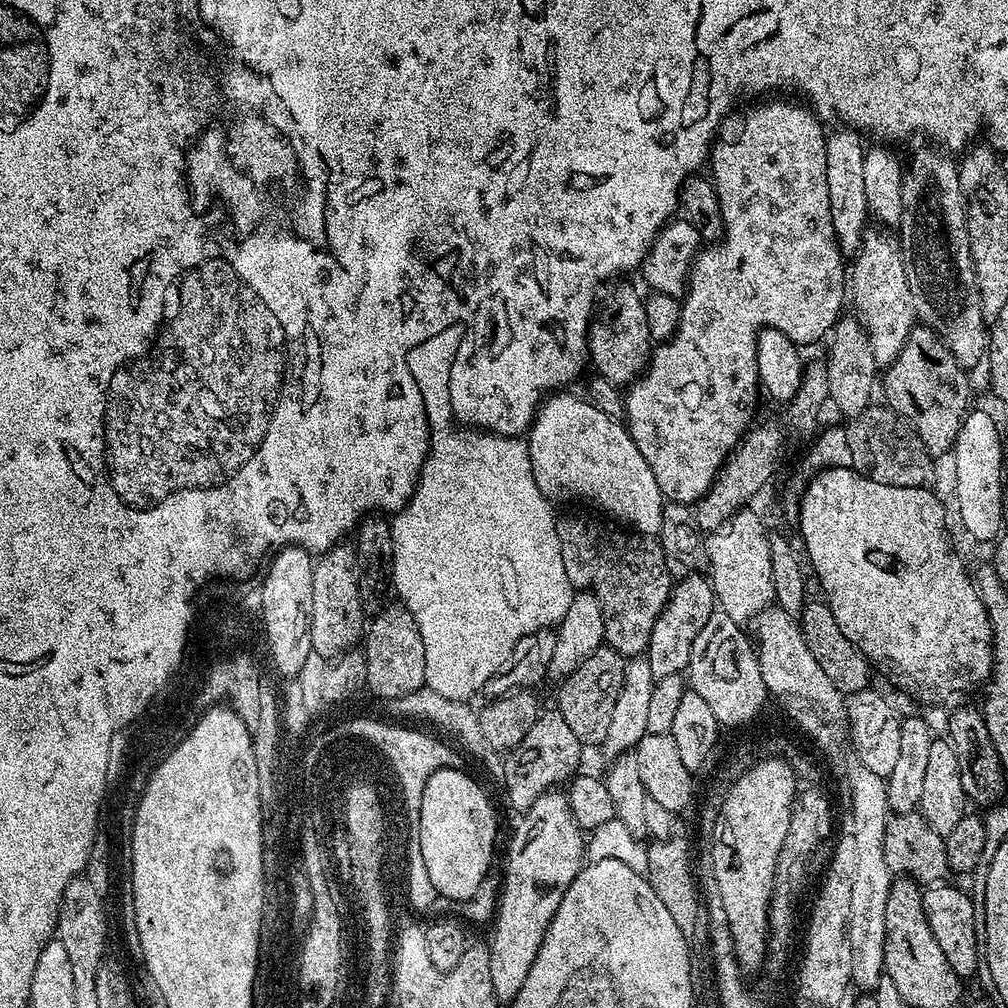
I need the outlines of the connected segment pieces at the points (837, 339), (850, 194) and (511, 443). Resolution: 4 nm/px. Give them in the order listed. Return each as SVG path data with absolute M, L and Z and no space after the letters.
M852 314L841 315L830 333L832 345L828 348L826 363L830 390L828 399L831 407L836 407L844 418L861 416L873 403L872 387L878 384L878 365L874 362L874 350L870 350L870 338L864 325Z
M848 126L837 129L837 132L829 131L826 136L826 187L830 190L830 222L834 222L834 234L841 252L845 257L852 258L860 249L870 220L862 170L866 144L860 141L859 131Z
M459 327L447 328L434 338L426 338L426 342L418 342L408 351L408 369L418 386L418 394L422 398L424 416L428 420L430 439L428 456L420 471L416 489L408 499L408 505L391 517L392 525L392 559L390 561L390 584L396 587L399 603L404 605L410 614L414 614L414 622L418 622L418 634L422 634L422 646L426 646L426 678L425 685L447 700L471 701L475 692L479 693L490 677L499 672L508 663L514 646L523 636L537 632L543 628L552 628L563 620L566 610L570 610L570 602L574 589L566 574L566 566L562 562L562 546L558 542L556 529L557 513L552 513L553 505L538 490L534 482L534 474L530 466L528 445L518 436L495 436L492 432L477 430L471 426L461 426L452 414L452 382L454 373L452 363L458 354L458 346L462 332Z

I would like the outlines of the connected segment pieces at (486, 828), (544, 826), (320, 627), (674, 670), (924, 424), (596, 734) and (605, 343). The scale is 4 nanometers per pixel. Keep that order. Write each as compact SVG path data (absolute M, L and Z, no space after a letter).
M459 767L440 768L429 776L422 792L420 842L422 862L426 862L428 881L434 886L437 896L457 902L469 900L488 869L493 867L492 847L496 844L496 812L486 793L472 776L467 776Z
M563 791L543 792L519 820L520 825L508 844L508 861L502 864L503 885L491 925L492 941L486 944L494 994L501 1002L515 1000L518 990L522 990L522 982L526 982L526 974L530 974L542 938L558 906L562 906L570 882L574 882L586 863L586 836L574 823L574 814L570 814L568 798Z
M341 542L321 552L312 566L312 651L323 658L335 658L361 643L366 631L366 609L360 602L356 549L351 543Z
M688 574L673 583L670 598L662 614L658 614L658 622L654 622L654 634L650 634L646 653L650 674L654 674L656 680L667 678L669 674L681 674L687 669L694 638L698 638L702 626L710 622L717 608L716 595L712 592L712 582L707 575Z
M917 326L912 329L906 338L906 346L902 346L902 354L894 358L894 362L887 365L882 372L882 388L884 384L884 396L892 411L904 417L913 430L922 438L928 455L939 458L944 451L951 449L956 443L960 428L964 424L964 418L970 411L968 405L968 376L969 373L961 368L958 358L950 352L950 346L938 335L933 328Z
M601 646L590 654L570 675L559 681L560 693L556 696L555 707L566 718L570 730L574 730L574 738L580 740L581 745L603 745L606 730L610 730L610 717L614 714L614 702L618 702L618 690L622 686L624 677L625 657L614 649Z
M632 284L618 285L613 290L608 305L601 312L599 309L598 315L588 325L588 354L591 367L592 364L596 367L594 368L595 375L601 376L606 381L617 386L631 385L632 381L640 379L640 373L648 367L648 361L653 351L654 344L650 330L646 326L646 312L642 296L636 293L636 288Z

